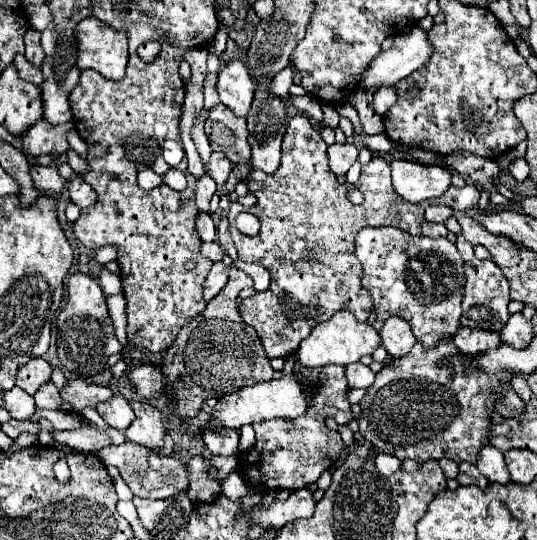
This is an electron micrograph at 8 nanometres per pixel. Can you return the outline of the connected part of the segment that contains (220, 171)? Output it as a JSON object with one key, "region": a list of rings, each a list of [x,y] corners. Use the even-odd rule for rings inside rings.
{"region":[[[213,152],[209,158],[209,164],[205,166],[205,172],[217,182],[217,186],[223,186],[231,174],[231,162],[221,152]]]}

